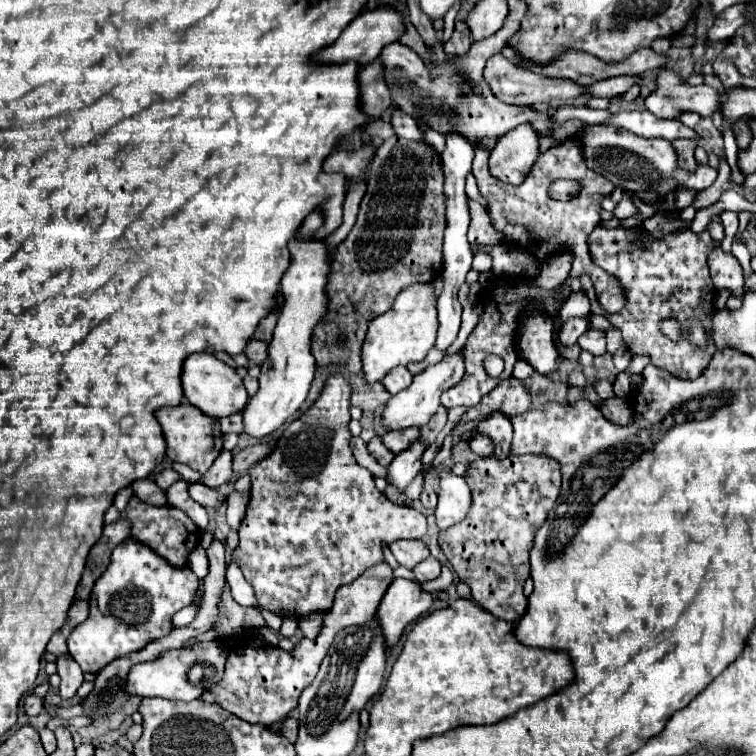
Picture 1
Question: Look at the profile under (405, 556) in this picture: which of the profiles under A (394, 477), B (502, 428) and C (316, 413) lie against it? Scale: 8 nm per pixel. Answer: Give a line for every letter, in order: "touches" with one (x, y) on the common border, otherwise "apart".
A: apart
B: apart
C: touches (407, 539)

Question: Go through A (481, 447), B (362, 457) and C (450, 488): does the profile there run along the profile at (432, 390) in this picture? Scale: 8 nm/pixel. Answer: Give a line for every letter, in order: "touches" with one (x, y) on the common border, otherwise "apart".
A: apart
B: apart
C: apart

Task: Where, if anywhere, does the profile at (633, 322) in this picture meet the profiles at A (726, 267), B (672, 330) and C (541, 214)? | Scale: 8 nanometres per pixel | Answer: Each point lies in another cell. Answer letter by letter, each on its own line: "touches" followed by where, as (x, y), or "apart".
A: touches (708, 266)
B: touches (663, 334)
C: touches (605, 272)

